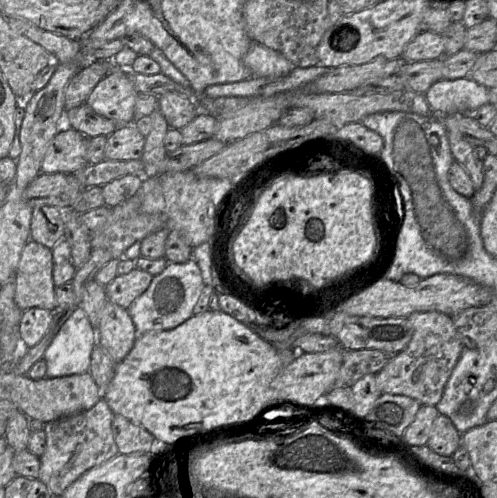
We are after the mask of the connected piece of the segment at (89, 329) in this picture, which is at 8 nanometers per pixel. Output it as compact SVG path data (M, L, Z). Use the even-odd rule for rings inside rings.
M76 308L53 338L44 353L47 378L82 374L89 371L91 352L97 343L97 329L93 328L85 311Z

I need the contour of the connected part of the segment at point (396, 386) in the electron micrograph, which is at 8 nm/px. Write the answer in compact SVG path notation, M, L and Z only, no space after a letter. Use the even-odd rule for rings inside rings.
M425 311L412 313L407 318L413 326L411 341L376 374L377 385L382 393L404 395L419 401L421 405L436 406L464 346L450 315Z

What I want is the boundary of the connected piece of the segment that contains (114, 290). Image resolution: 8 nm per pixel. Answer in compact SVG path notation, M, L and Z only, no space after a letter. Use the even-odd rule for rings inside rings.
M134 268L125 275L116 275L105 286L107 298L112 303L128 309L132 302L146 291L152 279L150 273L139 268Z

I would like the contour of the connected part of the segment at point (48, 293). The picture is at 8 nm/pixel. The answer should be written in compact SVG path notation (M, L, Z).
M30 239L13 277L14 301L20 310L38 307L54 311L57 308L53 266L52 250Z

